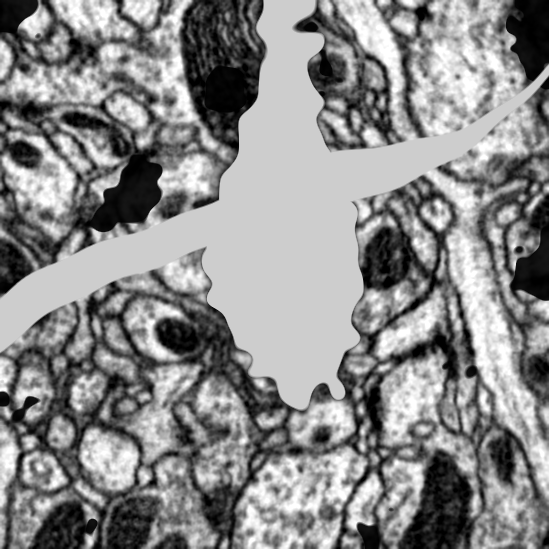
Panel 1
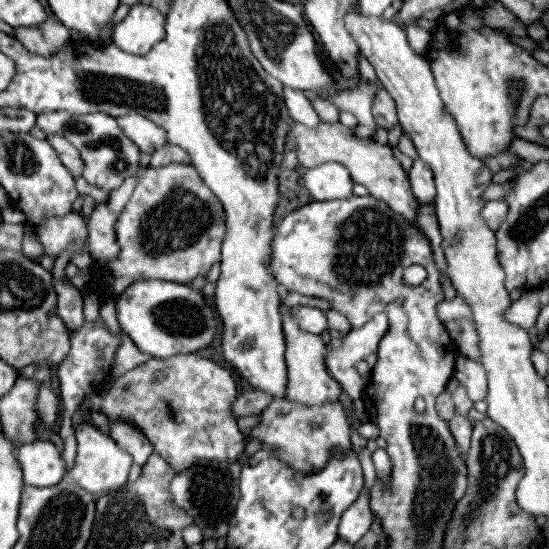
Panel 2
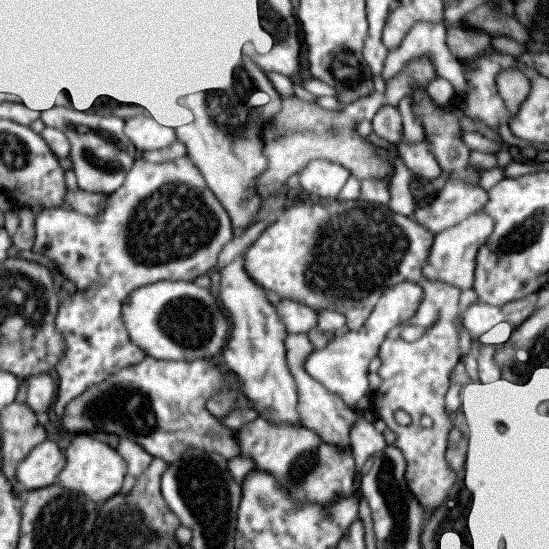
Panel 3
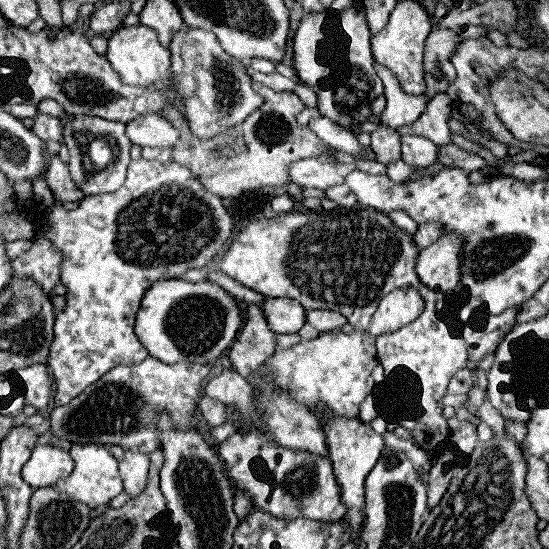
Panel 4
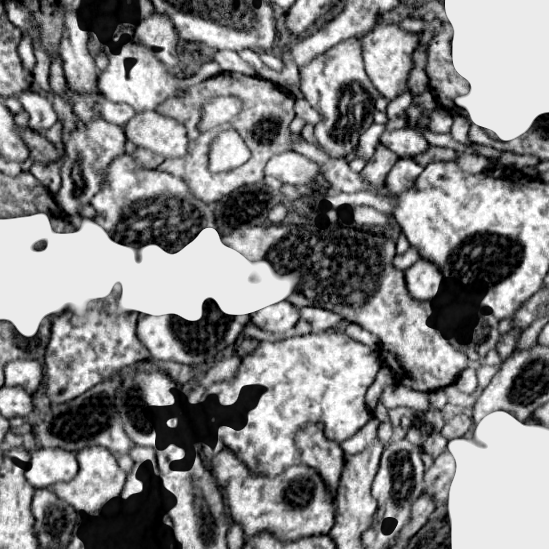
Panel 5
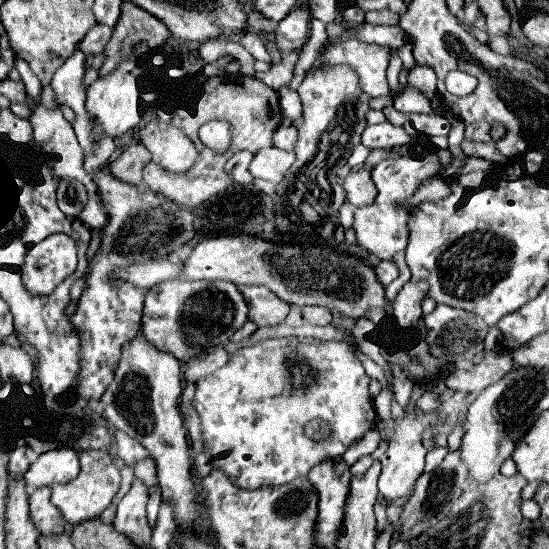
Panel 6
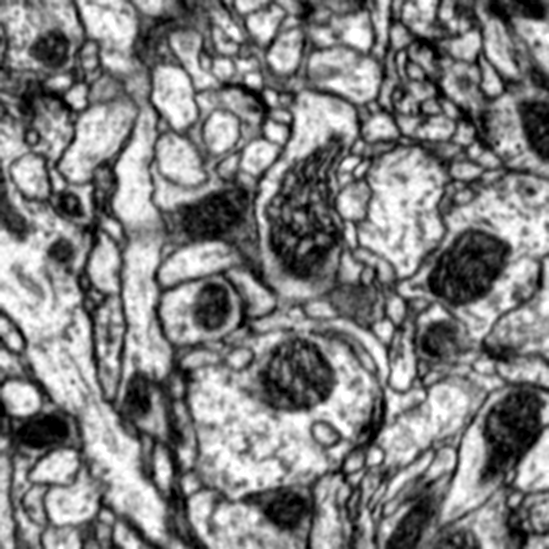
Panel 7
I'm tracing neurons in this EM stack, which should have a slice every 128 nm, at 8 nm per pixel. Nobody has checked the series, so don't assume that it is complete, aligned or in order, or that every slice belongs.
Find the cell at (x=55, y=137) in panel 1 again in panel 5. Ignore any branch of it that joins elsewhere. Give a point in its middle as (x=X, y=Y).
(x=42, y=117)

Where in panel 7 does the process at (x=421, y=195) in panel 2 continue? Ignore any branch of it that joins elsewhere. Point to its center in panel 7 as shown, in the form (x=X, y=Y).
(x=380, y=127)

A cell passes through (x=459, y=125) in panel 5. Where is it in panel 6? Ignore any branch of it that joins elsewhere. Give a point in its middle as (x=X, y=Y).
(x=433, y=124)

